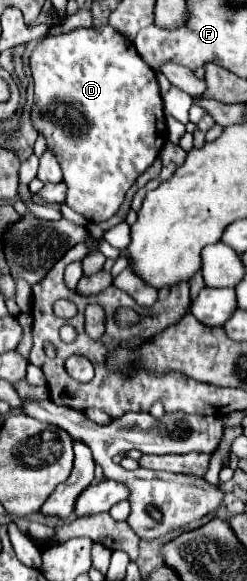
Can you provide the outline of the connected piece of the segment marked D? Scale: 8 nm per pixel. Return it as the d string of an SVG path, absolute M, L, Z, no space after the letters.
M111 25L79 27L69 33L45 35L29 57L29 69L35 81L31 123L37 133L47 139L47 149L55 153L63 169L67 183L65 203L89 223L107 221L117 213L137 177L157 159L167 139L163 99L153 69Z

